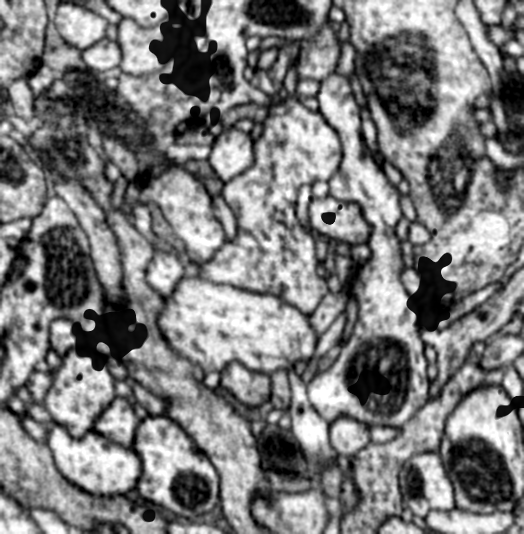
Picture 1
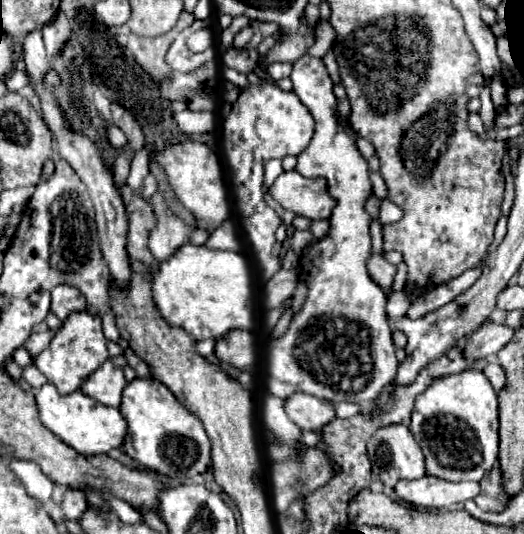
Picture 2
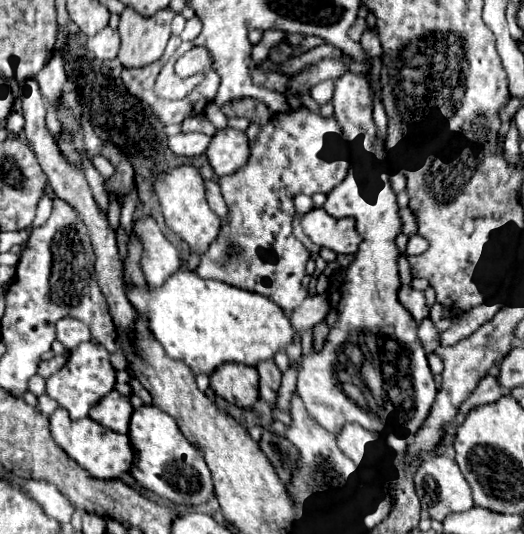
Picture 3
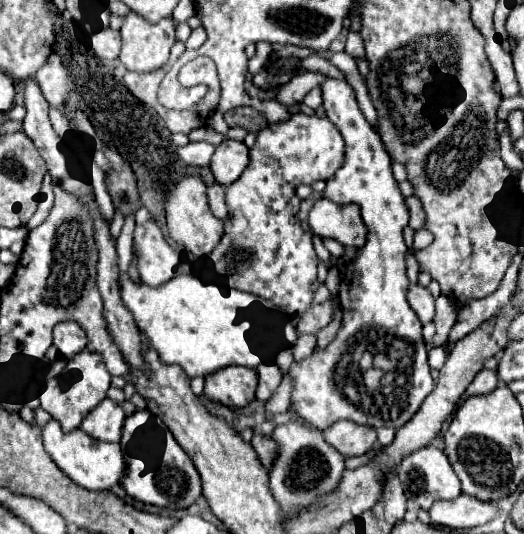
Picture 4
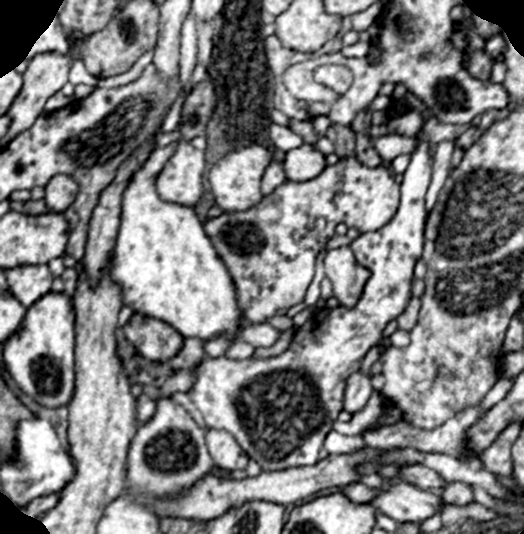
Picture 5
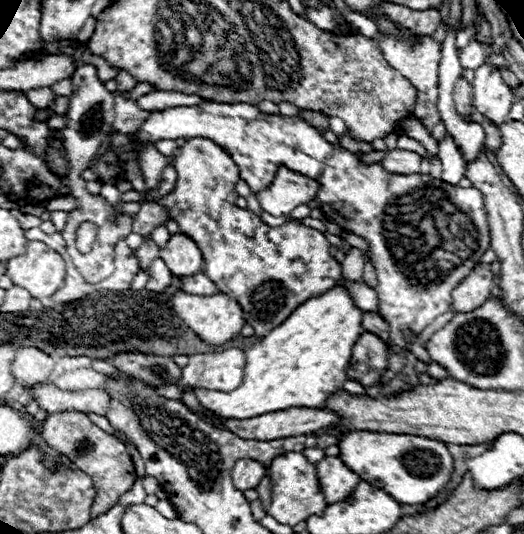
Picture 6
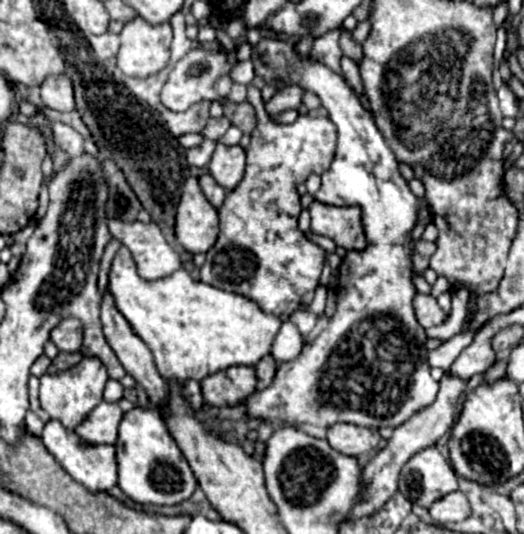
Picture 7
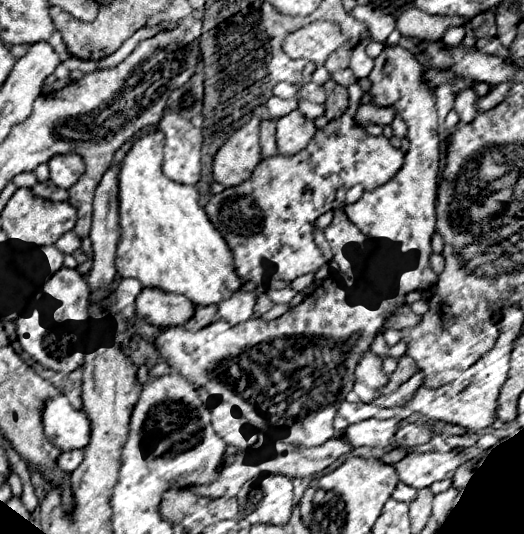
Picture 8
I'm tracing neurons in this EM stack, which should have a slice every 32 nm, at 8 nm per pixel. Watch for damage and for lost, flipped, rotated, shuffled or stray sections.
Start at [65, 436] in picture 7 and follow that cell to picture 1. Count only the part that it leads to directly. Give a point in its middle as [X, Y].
[102, 468]

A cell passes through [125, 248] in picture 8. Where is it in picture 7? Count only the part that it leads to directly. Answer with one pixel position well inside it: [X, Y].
[194, 330]

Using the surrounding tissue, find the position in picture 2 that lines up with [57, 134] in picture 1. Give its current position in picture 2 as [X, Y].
[67, 92]

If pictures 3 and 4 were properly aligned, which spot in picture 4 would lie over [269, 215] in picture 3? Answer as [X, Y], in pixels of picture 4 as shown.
[274, 212]

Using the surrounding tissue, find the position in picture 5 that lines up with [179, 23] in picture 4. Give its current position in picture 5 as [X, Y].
[349, 27]

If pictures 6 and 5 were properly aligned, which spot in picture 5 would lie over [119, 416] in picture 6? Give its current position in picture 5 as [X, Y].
[151, 74]

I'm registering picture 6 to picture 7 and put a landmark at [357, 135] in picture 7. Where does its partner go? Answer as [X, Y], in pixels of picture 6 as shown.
[216, 123]

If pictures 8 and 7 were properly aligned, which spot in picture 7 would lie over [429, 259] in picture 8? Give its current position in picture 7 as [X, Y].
[412, 188]

